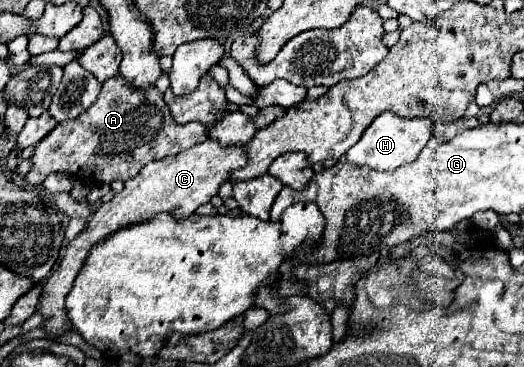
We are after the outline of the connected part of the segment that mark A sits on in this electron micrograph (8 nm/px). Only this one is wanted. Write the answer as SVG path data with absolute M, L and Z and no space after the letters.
M116 76L110 78L102 84L102 92L96 98L96 102L78 118L68 120L68 122L60 122L50 134L48 138L42 138L42 142L38 142L34 146L34 154L32 154L32 170L24 176L24 182L28 186L38 186L48 174L52 172L64 172L64 174L72 174L72 176L80 176L80 178L92 178L98 182L114 182L114 180L126 180L132 178L140 172L142 166L146 166L148 162L178 154L180 150L186 150L190 146L196 146L200 142L206 140L206 128L200 122L188 122L186 126L180 126L172 120L170 110L162 98L162 94L156 90L156 86L150 86L148 90L136 90L132 86L128 86L124 82L124 78Z

